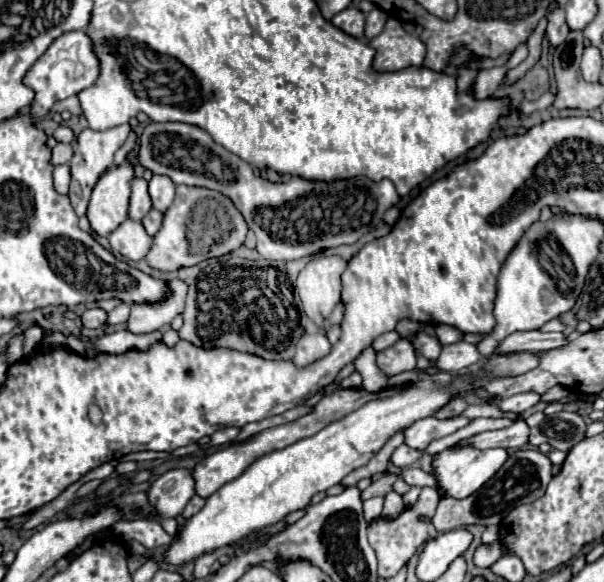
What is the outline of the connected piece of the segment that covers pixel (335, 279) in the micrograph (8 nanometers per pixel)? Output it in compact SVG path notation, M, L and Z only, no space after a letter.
M321 256L307 262L297 278L297 294L303 302L305 314L315 322L323 320L339 304L341 292L341 274L347 268L347 262L341 256Z

